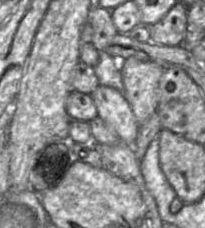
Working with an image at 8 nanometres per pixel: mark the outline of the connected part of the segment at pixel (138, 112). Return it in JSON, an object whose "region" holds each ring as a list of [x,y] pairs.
{"region":[[[135,57],[121,62],[123,94],[139,126],[157,111],[159,80],[163,71],[164,68],[156,62],[141,61]]]}

